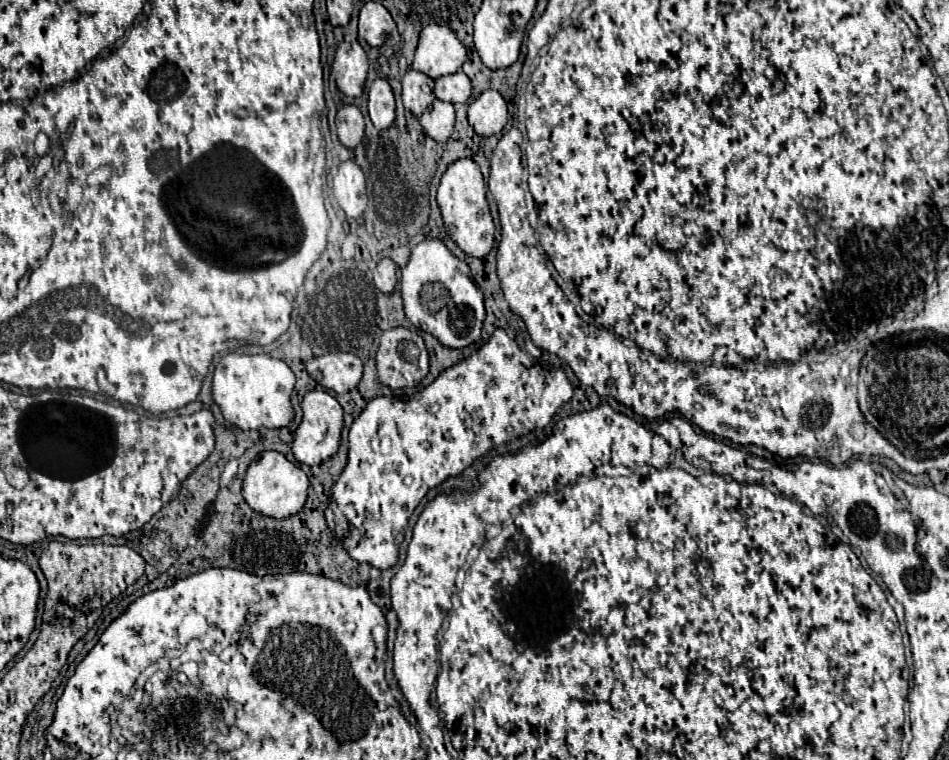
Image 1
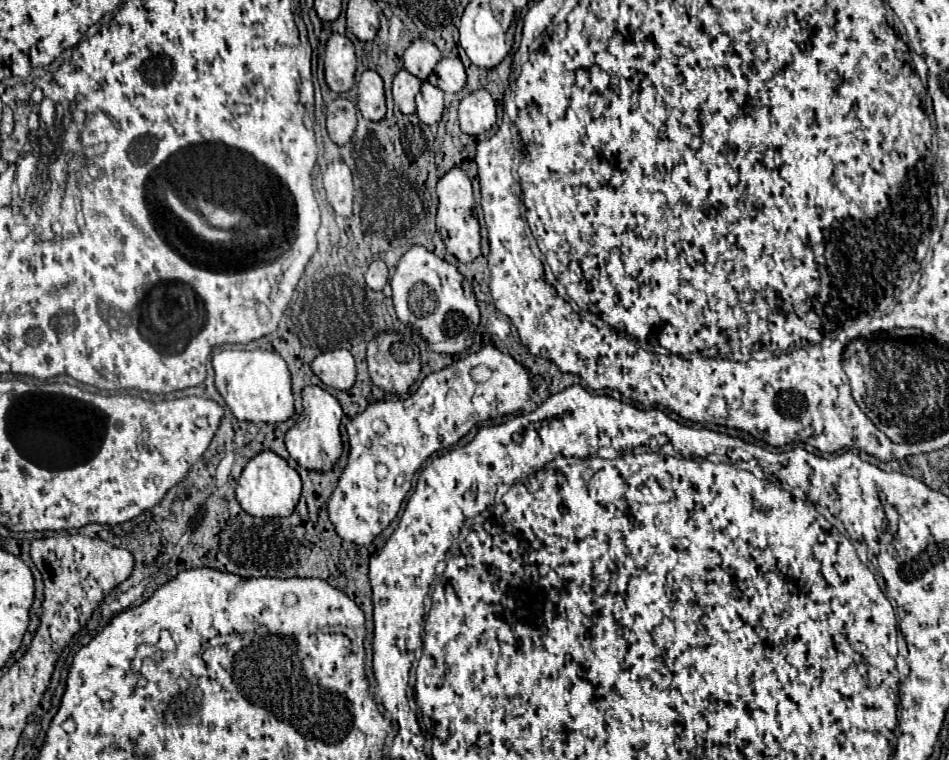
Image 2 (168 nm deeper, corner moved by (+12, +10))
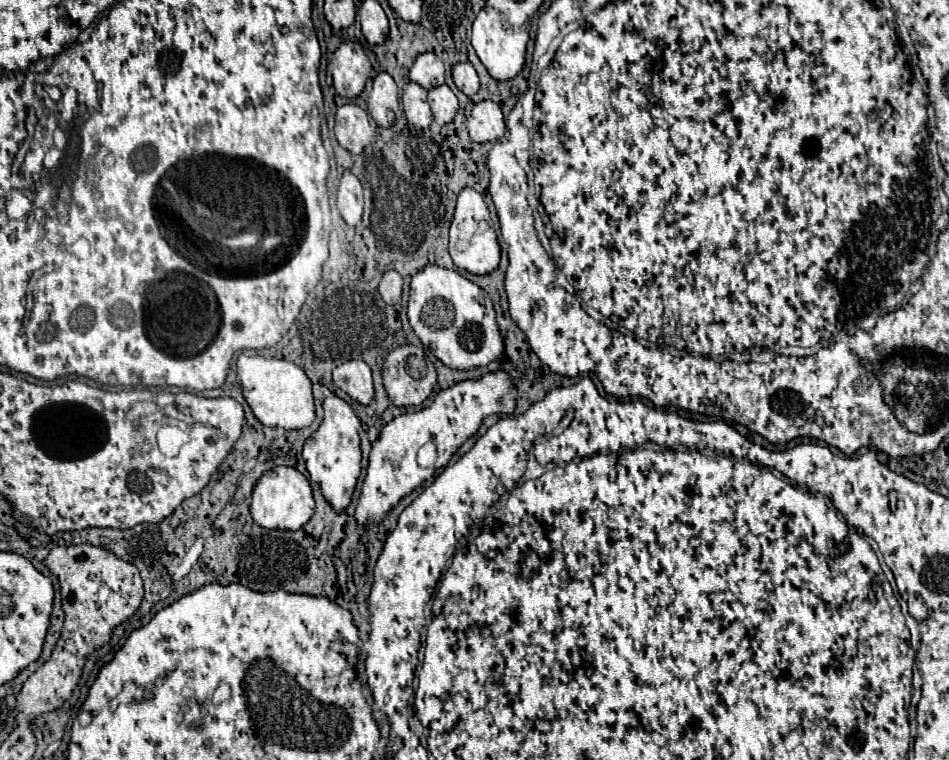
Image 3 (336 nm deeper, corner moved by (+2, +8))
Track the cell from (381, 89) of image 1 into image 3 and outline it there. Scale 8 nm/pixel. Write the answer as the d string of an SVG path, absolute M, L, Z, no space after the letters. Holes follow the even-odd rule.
M378 73L374 77L374 87L368 99L368 111L378 127L390 127L400 109L398 89L388 73Z

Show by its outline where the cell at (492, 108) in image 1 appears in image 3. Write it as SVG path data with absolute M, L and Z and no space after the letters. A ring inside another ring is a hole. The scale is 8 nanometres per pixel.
M494 101L476 103L466 125L472 141L476 143L494 143L506 133L502 111Z

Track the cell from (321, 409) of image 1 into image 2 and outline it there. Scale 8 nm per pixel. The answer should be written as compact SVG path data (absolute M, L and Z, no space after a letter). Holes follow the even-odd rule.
M318 385L304 387L302 391L302 413L296 419L296 423L286 431L284 443L290 453L290 457L306 469L316 471L328 471L336 463L336 459L342 453L342 439L340 439L340 419L342 419L342 407L334 395L330 395L326 389Z

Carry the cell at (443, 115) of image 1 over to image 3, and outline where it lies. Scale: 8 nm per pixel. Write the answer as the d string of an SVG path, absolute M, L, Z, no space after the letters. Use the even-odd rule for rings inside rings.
M440 85L440 87L430 89L428 91L428 103L432 107L434 121L438 125L450 123L458 111L458 99L448 85Z

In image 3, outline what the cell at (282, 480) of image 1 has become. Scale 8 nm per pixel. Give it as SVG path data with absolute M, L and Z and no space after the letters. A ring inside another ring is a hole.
M274 467L264 473L254 487L250 513L256 525L264 529L280 529L280 531L298 531L304 527L314 513L314 499L308 479L294 467Z

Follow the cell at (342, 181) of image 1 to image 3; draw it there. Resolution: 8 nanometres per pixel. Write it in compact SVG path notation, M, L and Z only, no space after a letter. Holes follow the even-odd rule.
M346 171L340 179L338 185L338 211L342 219L350 225L356 227L362 221L362 209L364 209L364 195L362 195L362 185L356 175Z

